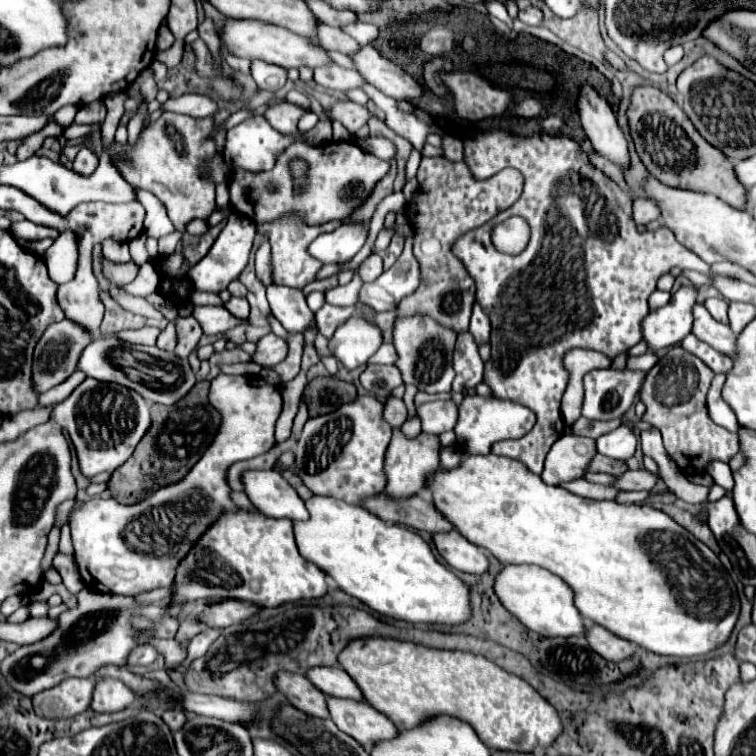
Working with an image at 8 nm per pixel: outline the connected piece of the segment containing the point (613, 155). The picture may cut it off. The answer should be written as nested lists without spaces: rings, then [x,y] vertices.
[[[582,87],[578,97],[578,111],[582,127],[596,153],[610,159],[620,169],[630,167],[628,141],[624,139],[624,133],[608,101],[600,97],[592,87]]]

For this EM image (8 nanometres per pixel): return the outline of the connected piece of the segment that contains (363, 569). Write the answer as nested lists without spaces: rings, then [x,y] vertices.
[[[314,495],[306,501],[310,511],[308,523],[294,523],[296,543],[302,551],[304,559],[318,563],[328,577],[348,595],[356,597],[370,609],[380,615],[386,615],[396,621],[406,623],[430,623],[430,625],[460,625],[472,619],[472,605],[470,605],[470,587],[458,579],[452,571],[448,571],[430,551],[430,545],[412,529],[402,525],[390,525],[360,505],[348,505],[340,499],[326,499]]]

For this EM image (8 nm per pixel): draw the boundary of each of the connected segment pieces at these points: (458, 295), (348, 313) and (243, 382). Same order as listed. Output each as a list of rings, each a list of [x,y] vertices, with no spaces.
[[[422,157],[418,167],[418,181],[422,185],[422,195],[408,207],[408,219],[418,233],[414,239],[414,257],[420,265],[420,287],[398,305],[398,311],[394,311],[394,315],[374,317],[376,325],[382,331],[384,343],[392,341],[394,319],[398,315],[412,315],[418,309],[438,319],[440,323],[448,323],[448,327],[454,327],[458,333],[468,329],[472,305],[476,301],[476,283],[470,279],[470,273],[454,255],[452,247],[462,235],[476,227],[482,227],[482,223],[488,223],[494,215],[508,209],[520,197],[524,183],[522,175],[514,169],[506,169],[490,179],[478,181],[466,163],[452,163],[444,157]]]
[[[324,305],[316,313],[320,333],[330,339],[330,335],[334,335],[336,327],[342,325],[346,319],[350,319],[354,313],[356,313],[356,307],[332,307],[332,305]]]
[[[218,375],[216,379],[212,379],[212,387],[210,387],[210,403],[214,407],[218,407],[222,411],[222,431],[218,431],[214,443],[210,449],[206,449],[206,453],[202,455],[202,459],[190,469],[190,473],[186,477],[182,477],[178,483],[170,483],[170,485],[164,485],[160,487],[158,491],[154,491],[150,497],[134,503],[134,505],[124,505],[124,503],[118,503],[116,499],[90,499],[86,501],[78,511],[72,513],[72,521],[70,521],[70,527],[72,527],[72,545],[74,545],[74,559],[76,559],[76,565],[80,569],[80,573],[88,573],[90,579],[94,581],[96,589],[102,591],[102,593],[122,593],[122,595],[140,595],[140,593],[146,593],[146,591],[152,591],[152,589],[158,589],[158,587],[170,587],[174,583],[174,577],[176,577],[176,569],[180,565],[180,561],[190,553],[190,549],[194,547],[194,543],[220,519],[222,513],[226,511],[232,511],[236,513],[238,511],[238,505],[232,501],[232,489],[226,481],[226,473],[230,469],[232,463],[236,461],[242,461],[242,459],[252,459],[252,457],[258,457],[266,451],[272,449],[274,445],[274,425],[276,425],[276,419],[282,411],[282,395],[280,395],[280,387],[276,385],[270,385],[266,383],[260,375]]]

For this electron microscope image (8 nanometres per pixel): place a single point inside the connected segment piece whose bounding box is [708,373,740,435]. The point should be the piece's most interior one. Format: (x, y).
(721, 413)

